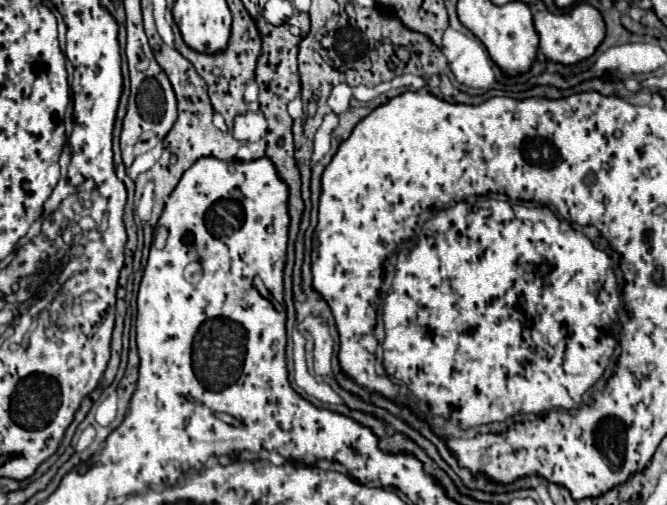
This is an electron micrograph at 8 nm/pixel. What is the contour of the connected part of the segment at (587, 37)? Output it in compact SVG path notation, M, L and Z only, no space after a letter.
M580 3L568 13L550 13L550 11L538 11L534 13L534 27L540 35L540 51L554 63L578 63L586 57L590 57L600 41L604 39L604 21L596 7L588 3Z

